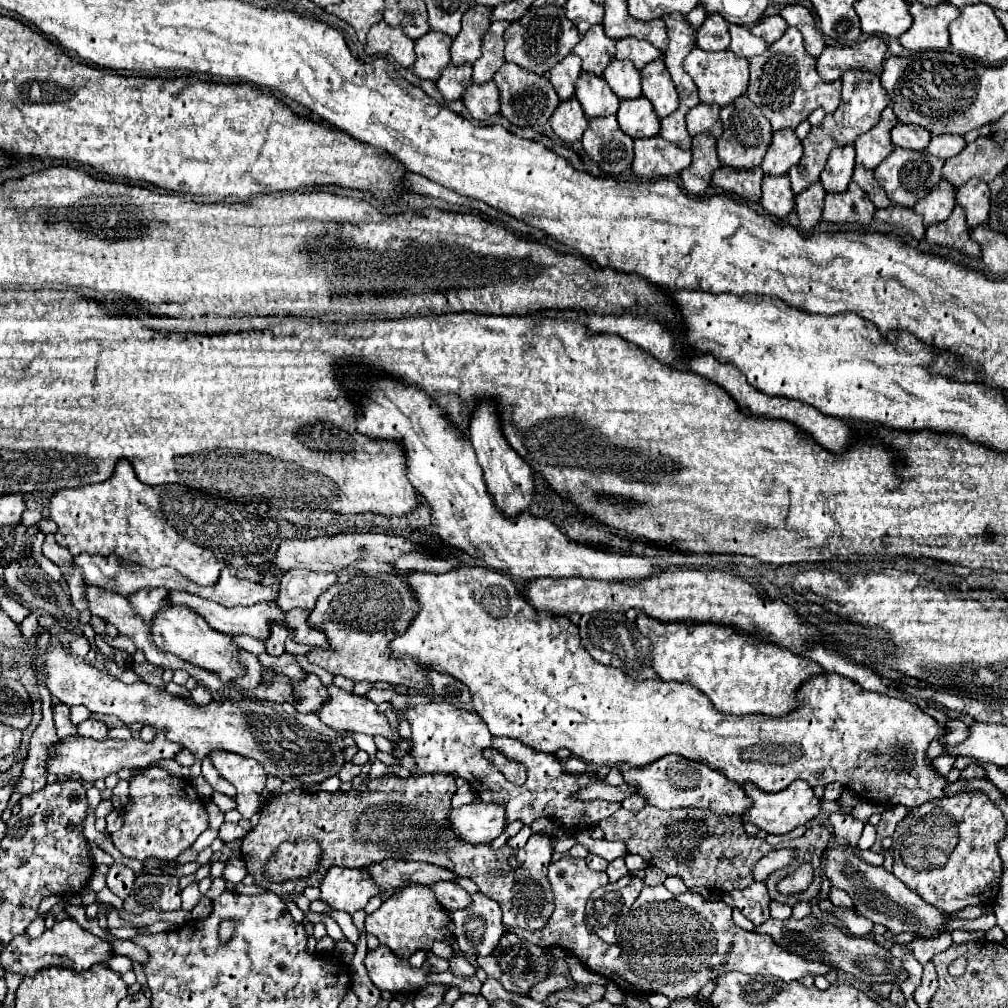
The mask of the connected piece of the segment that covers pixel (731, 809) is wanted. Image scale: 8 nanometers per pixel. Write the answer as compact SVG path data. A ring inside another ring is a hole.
M662 757L660 761L654 761L652 765L646 765L644 769L620 769L624 773L626 783L634 783L640 787L640 795L648 797L648 803L652 803L658 809L680 809L680 807L692 807L692 809L710 809L716 815L744 815L752 801L744 793L740 785L734 781L728 781L724 775L712 771L704 763L688 761L684 757Z

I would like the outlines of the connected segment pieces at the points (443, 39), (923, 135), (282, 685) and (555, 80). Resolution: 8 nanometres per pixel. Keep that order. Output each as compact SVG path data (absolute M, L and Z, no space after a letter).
M430 31L424 37L416 39L416 63L412 71L420 79L436 81L440 77L440 71L450 63L450 45L452 37Z
M898 123L892 129L892 143L904 149L916 149L922 151L928 147L930 143L930 131L920 127L920 125L906 125L906 123Z
M276 673L274 679L272 679L272 685L270 685L270 687L262 683L258 689L248 691L248 693L256 695L258 699L264 699L264 701L274 701L274 703L292 703L292 705L296 705L298 699L294 697L294 689L292 689L290 685L292 685L292 681L290 681L286 675Z
M576 53L566 55L552 71L550 71L550 81L562 101L570 99L574 95L574 83L580 75L580 57Z

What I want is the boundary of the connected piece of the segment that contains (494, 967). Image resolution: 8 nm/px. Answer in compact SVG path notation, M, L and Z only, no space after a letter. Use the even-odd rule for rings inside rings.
M506 933L504 939L500 939L500 945L496 947L496 953L492 953L492 957L476 957L476 961L488 973L488 977L500 981L506 991L518 995L528 995L528 991L536 983L544 981L550 975L550 961L546 957L546 951L538 945L530 945L522 941L514 933Z

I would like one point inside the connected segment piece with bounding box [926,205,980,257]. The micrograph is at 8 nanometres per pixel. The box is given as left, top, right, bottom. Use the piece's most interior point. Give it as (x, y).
(954, 232)

